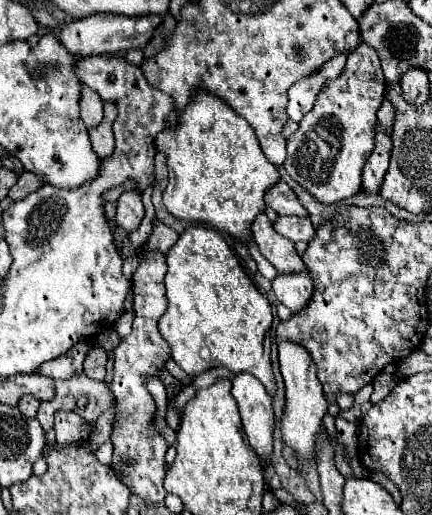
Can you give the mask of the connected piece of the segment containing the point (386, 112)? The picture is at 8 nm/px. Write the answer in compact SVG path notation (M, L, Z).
M387 97L383 99L383 103L381 103L379 111L377 111L377 117L379 117L379 123L381 123L383 131L391 133L393 131L393 121L395 121L395 107Z

